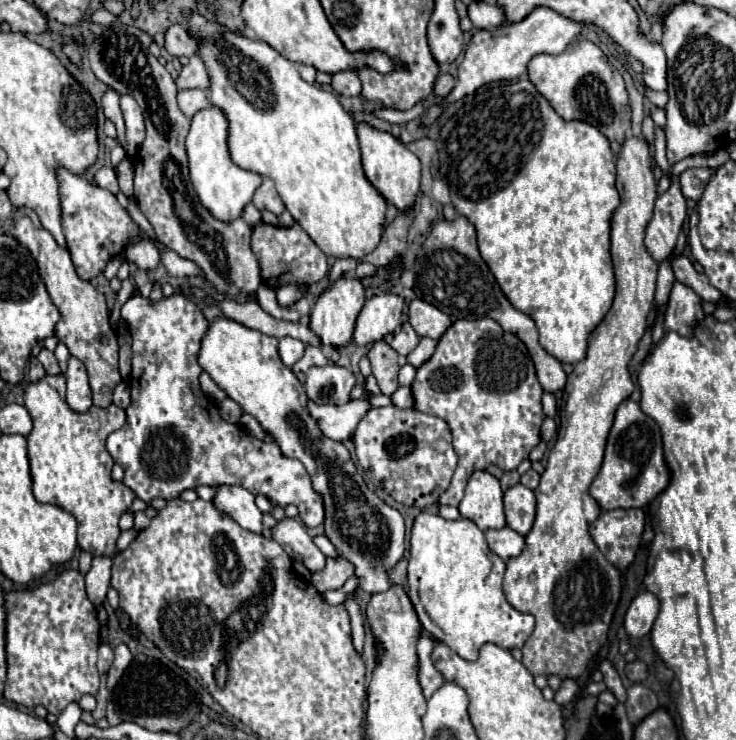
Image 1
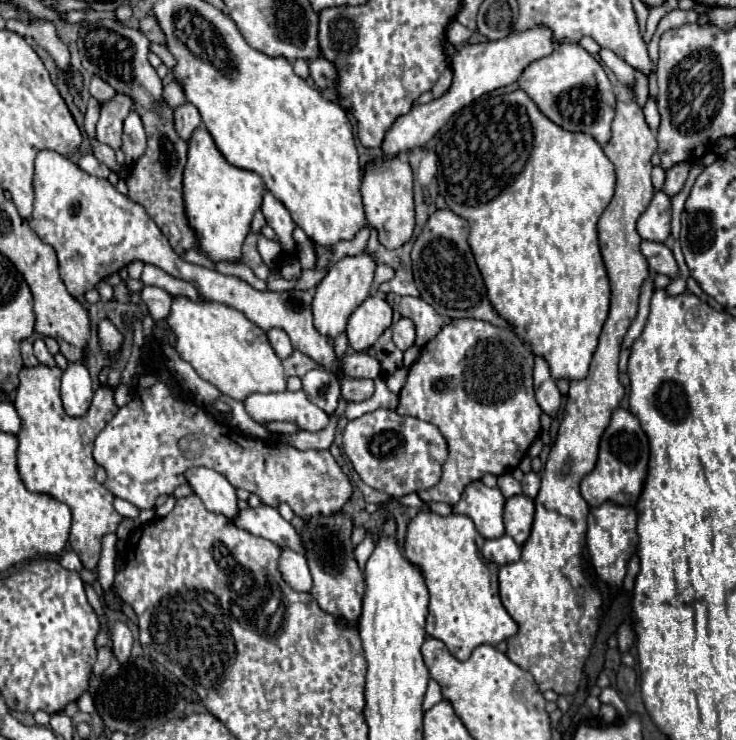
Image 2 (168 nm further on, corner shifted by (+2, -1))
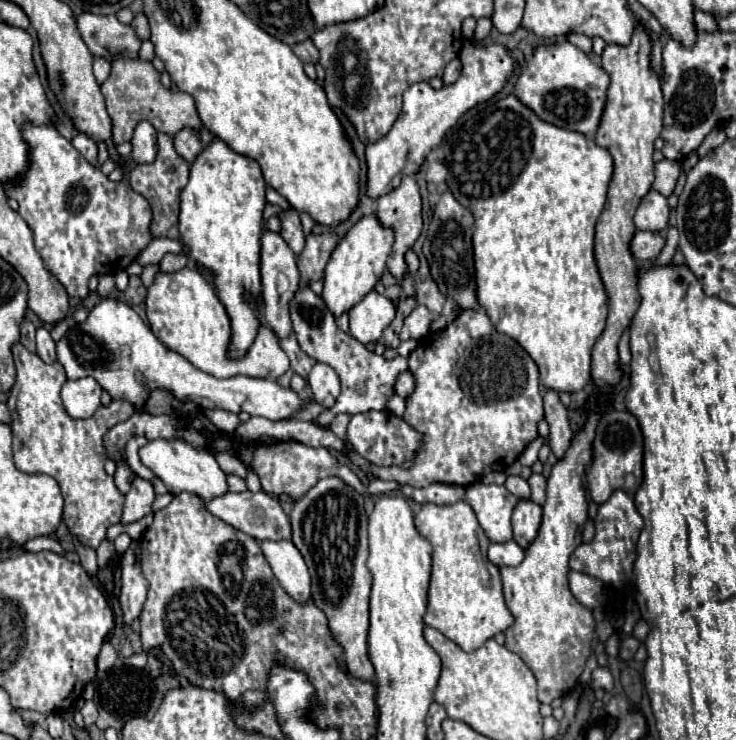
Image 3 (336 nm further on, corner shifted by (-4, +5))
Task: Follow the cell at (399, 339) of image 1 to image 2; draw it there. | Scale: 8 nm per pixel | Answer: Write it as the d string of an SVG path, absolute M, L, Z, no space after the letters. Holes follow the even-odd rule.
M401 318L393 326L393 342L399 350L407 350L415 344L415 326L409 318Z

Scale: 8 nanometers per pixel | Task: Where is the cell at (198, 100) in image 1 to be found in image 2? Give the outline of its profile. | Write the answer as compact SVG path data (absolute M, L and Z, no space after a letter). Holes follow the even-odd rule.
M183 104L175 110L175 130L179 134L179 138L183 138L185 142L189 142L191 134L201 126L201 116L197 112L197 108L193 104Z

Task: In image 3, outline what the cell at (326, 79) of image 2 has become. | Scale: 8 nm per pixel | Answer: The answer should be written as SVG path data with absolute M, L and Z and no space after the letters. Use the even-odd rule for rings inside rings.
M305 40L303 44L295 44L293 46L293 52L303 60L303 62L309 62L309 64L317 64L319 62L319 50L315 48L315 44L311 40Z

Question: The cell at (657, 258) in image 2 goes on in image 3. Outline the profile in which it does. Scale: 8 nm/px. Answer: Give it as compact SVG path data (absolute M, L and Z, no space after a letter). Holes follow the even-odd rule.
M637 232L631 240L631 252L637 262L649 264L653 262L665 246L665 238L659 232Z

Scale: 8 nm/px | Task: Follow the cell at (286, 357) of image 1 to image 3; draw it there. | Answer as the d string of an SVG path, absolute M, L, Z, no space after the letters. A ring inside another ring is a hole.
M265 232L261 238L261 286L263 286L263 320L271 326L271 330L279 338L287 338L293 334L291 318L287 312L287 304L295 290L299 288L299 270L295 262L293 250L287 246L287 242L277 232Z

